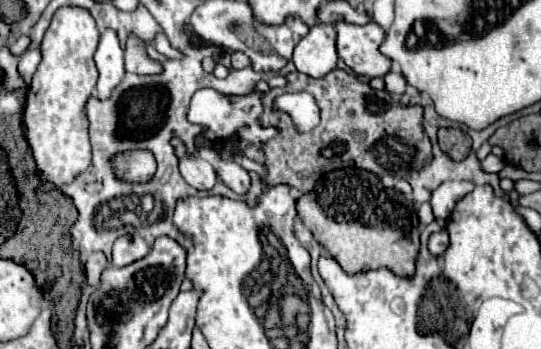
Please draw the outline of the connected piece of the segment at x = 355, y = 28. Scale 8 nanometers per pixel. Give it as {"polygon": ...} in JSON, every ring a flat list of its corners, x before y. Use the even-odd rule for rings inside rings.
{"polygon":[[339,21,339,23,335,23,335,31,337,31,337,53,345,61,345,65,351,67,357,75,385,77,389,73,391,61,379,53,379,45,383,43,385,33,375,21,371,21,367,25,353,25,353,23]]}

